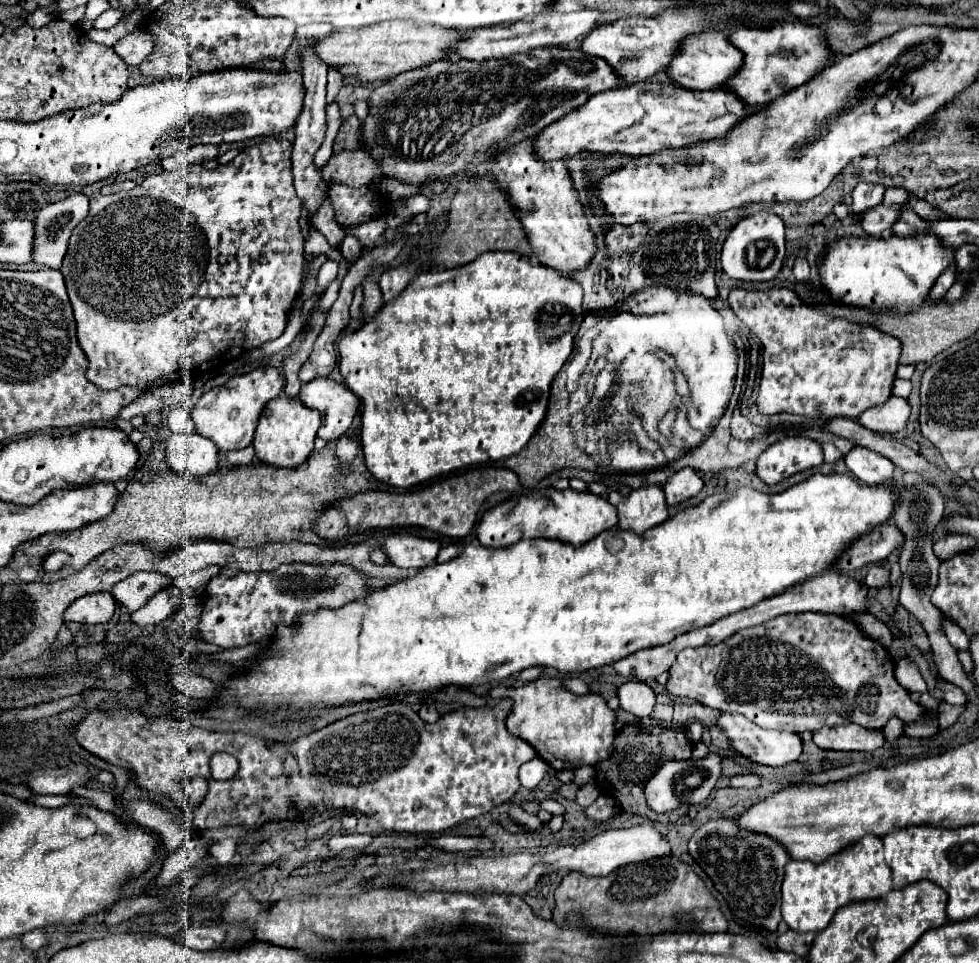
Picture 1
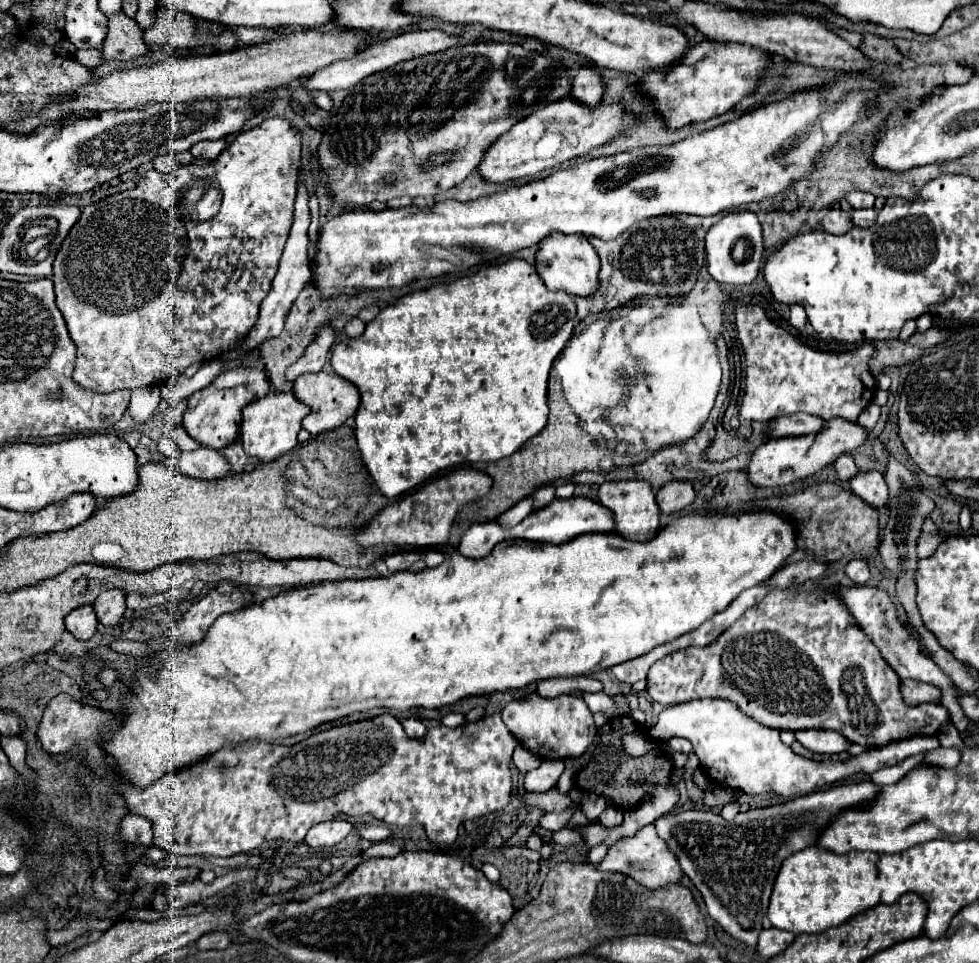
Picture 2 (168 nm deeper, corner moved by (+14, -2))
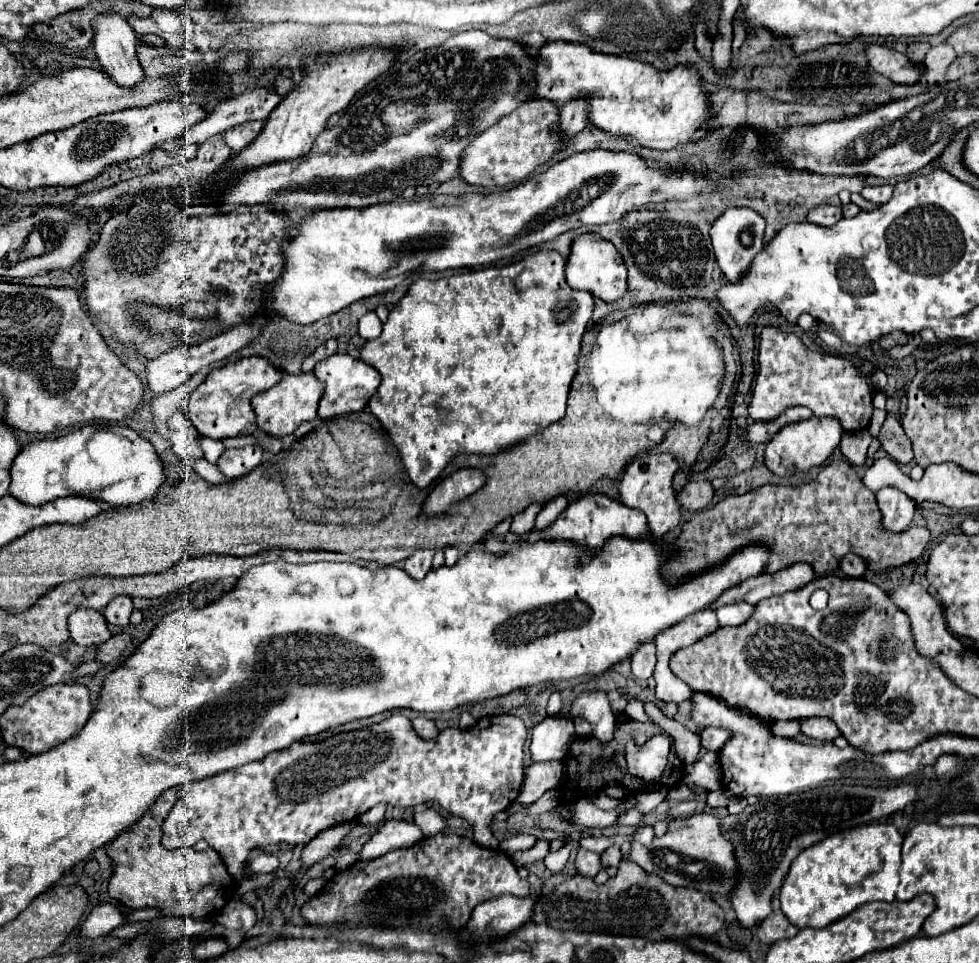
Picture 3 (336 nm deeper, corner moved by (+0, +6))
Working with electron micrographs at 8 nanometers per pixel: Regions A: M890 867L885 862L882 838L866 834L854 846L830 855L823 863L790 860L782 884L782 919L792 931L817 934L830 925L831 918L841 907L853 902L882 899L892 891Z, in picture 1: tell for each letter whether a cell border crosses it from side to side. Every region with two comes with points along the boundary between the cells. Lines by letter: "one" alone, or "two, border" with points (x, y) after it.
A: one

